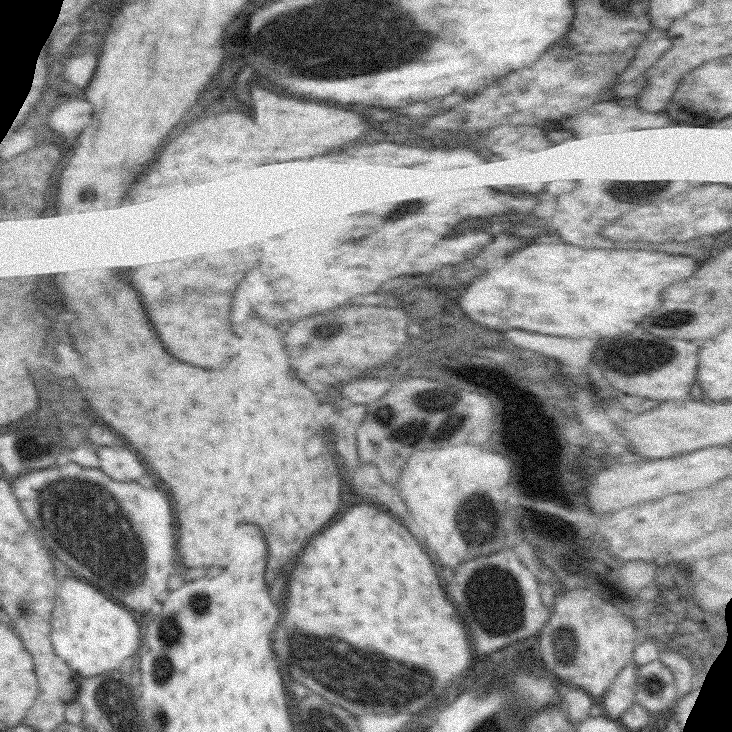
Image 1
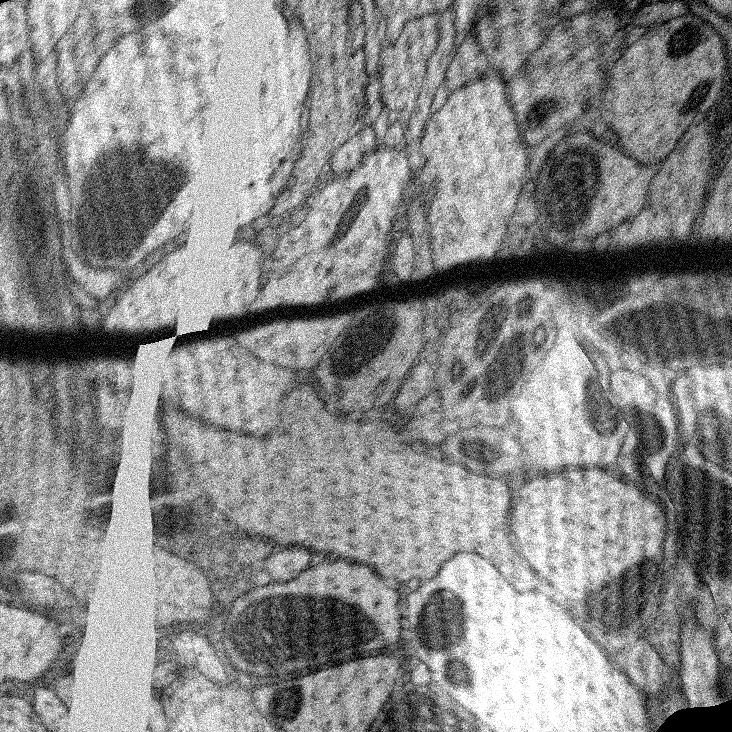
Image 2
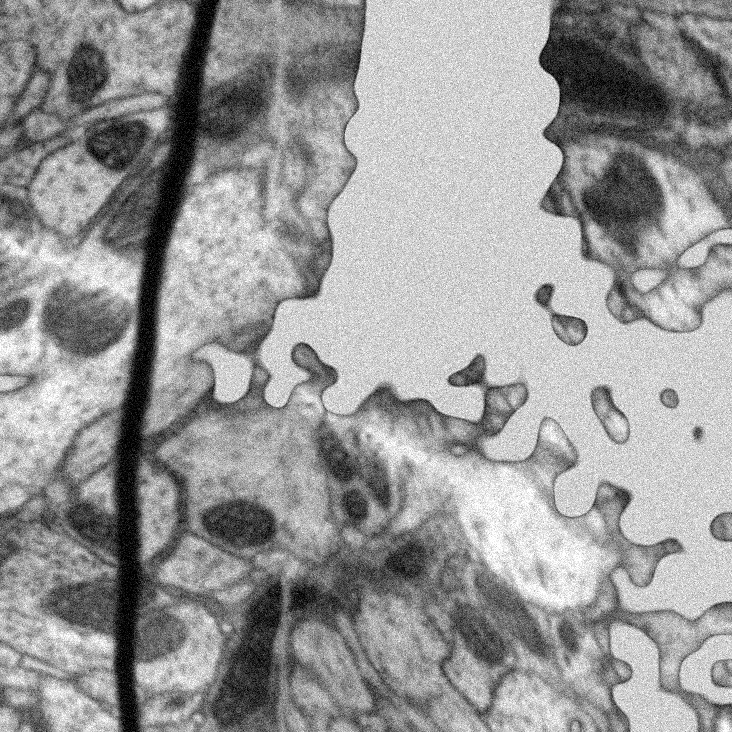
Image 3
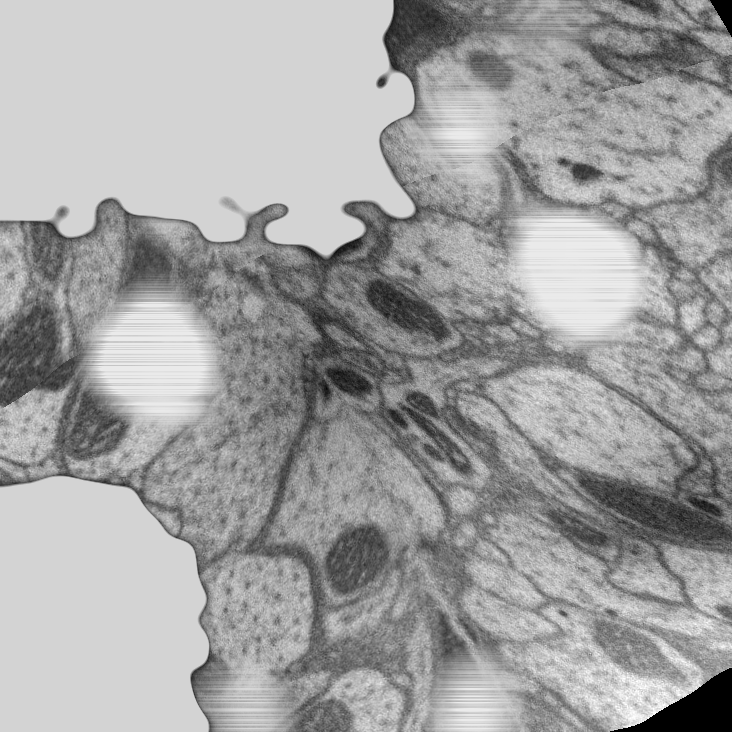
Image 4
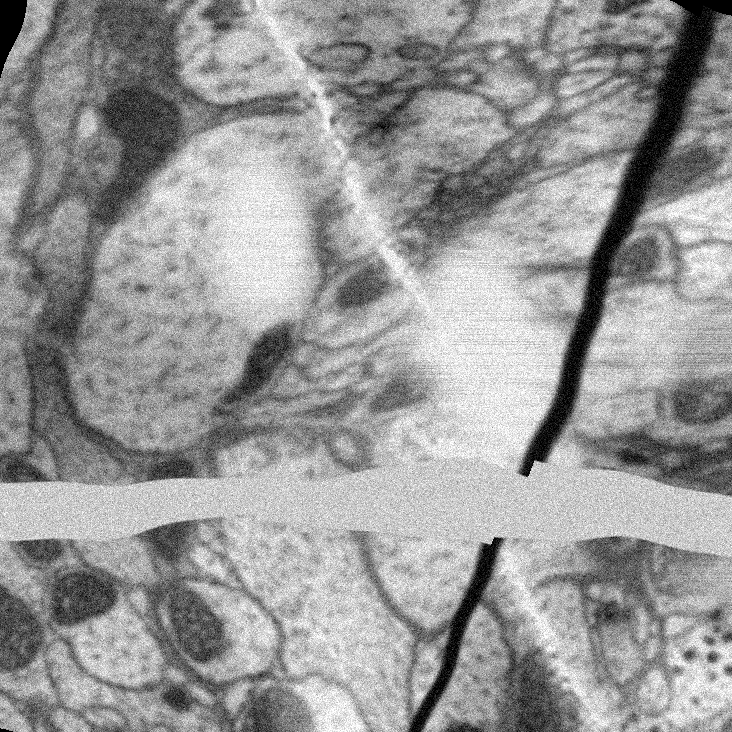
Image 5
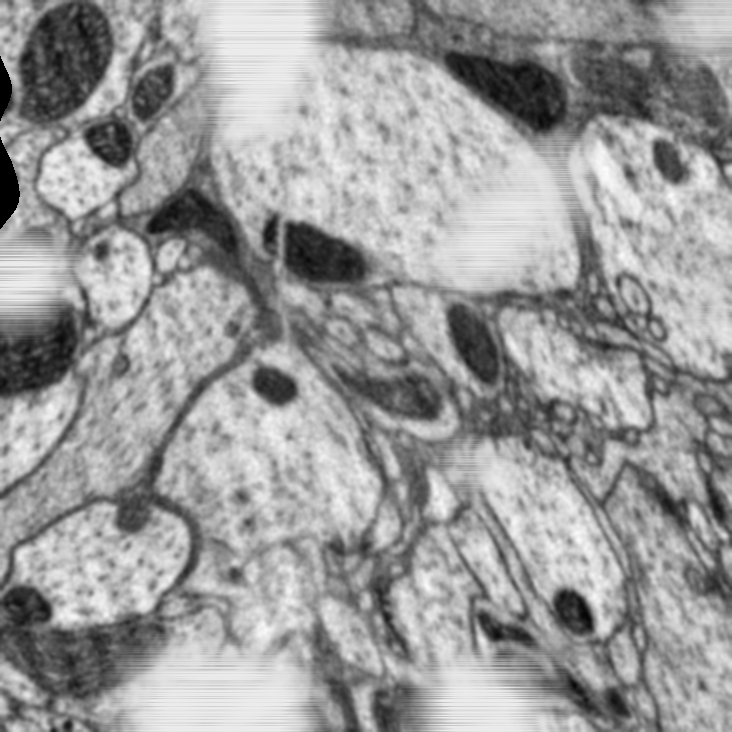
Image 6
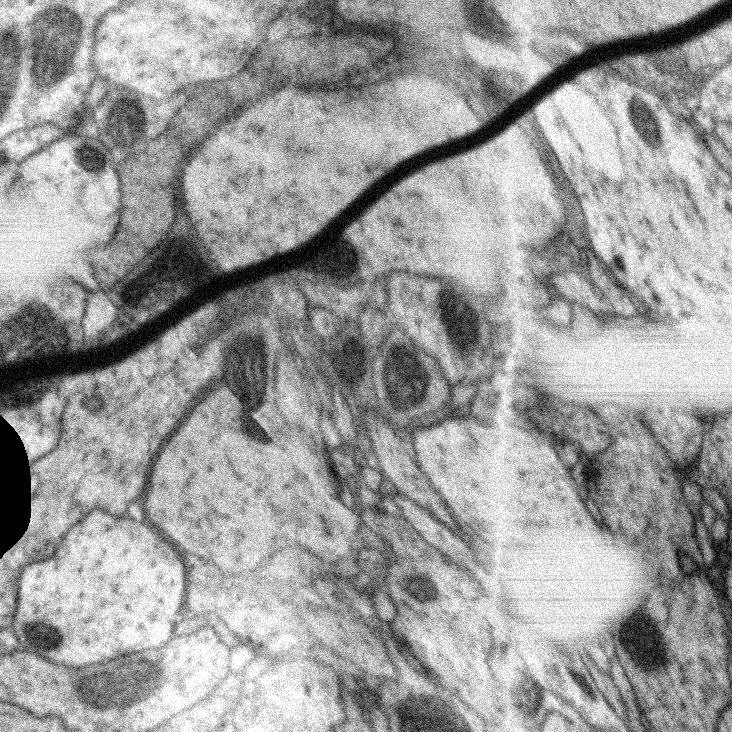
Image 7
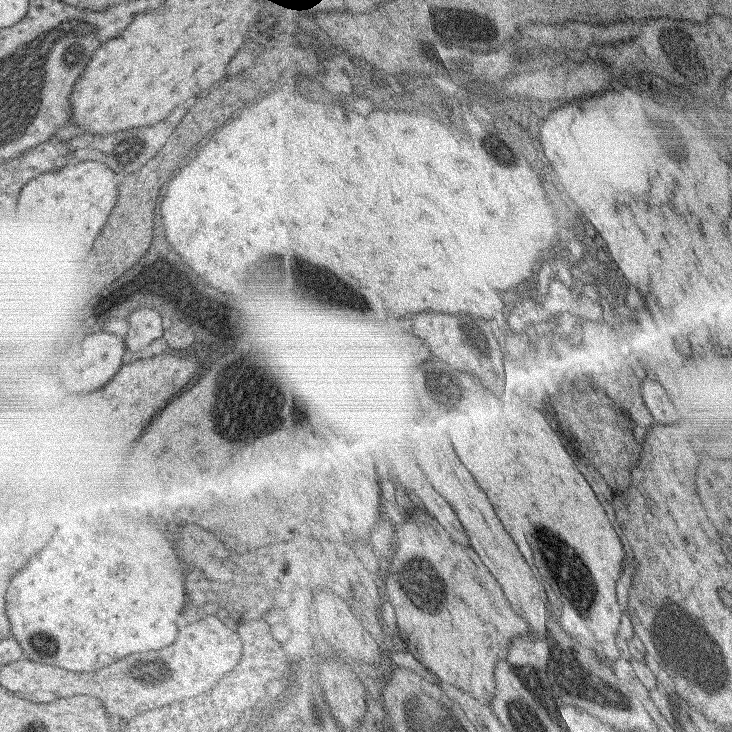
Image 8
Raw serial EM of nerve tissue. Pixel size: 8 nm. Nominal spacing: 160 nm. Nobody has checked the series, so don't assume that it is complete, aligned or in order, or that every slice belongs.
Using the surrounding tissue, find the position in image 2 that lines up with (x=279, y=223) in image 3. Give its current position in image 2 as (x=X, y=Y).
(x=301, y=454)

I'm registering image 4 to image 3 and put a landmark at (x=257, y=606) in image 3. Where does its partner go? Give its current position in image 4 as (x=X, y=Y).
(x=418, y=625)

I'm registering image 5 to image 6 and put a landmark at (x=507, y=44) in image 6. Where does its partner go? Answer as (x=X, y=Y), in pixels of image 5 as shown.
(x=106, y=139)

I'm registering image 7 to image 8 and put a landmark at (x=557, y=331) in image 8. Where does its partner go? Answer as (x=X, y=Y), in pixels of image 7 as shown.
(x=554, y=319)

